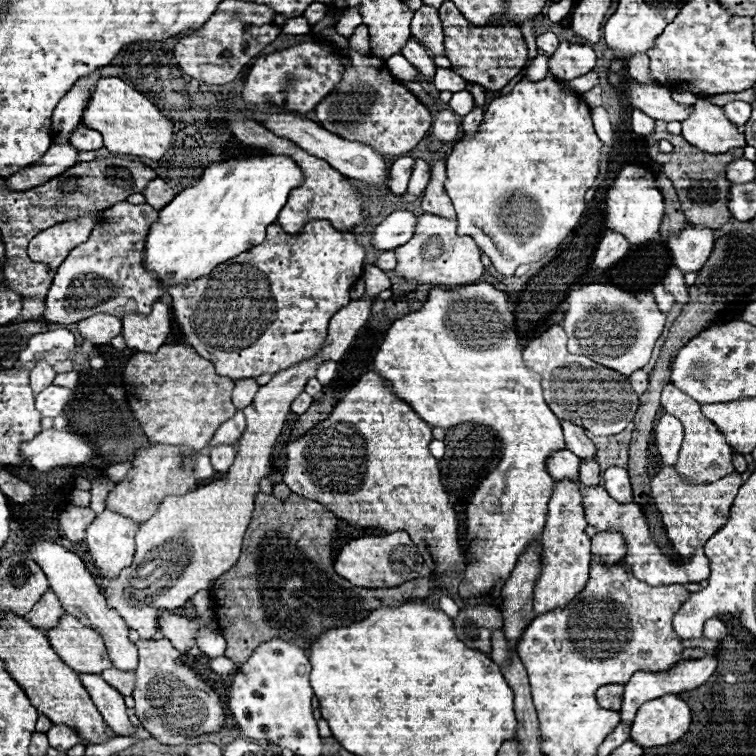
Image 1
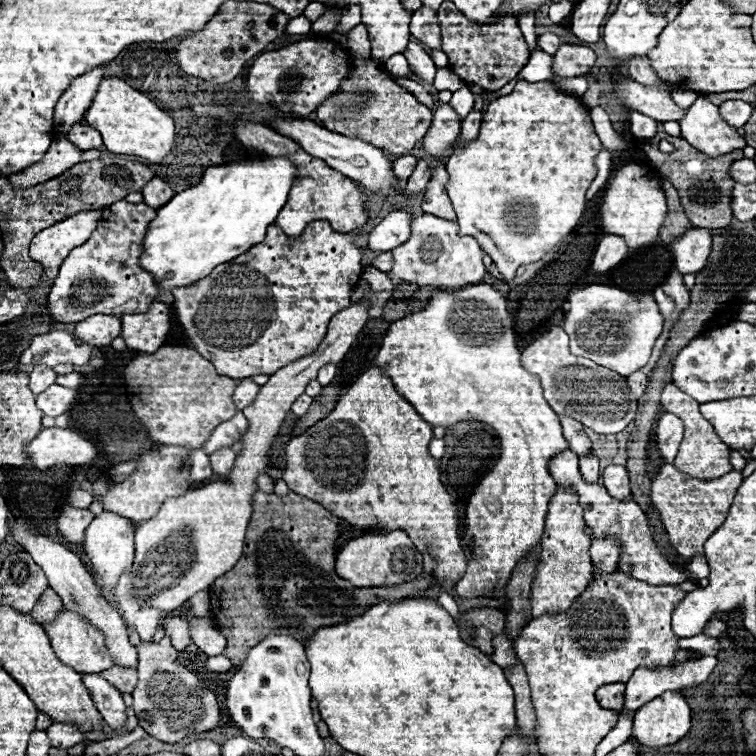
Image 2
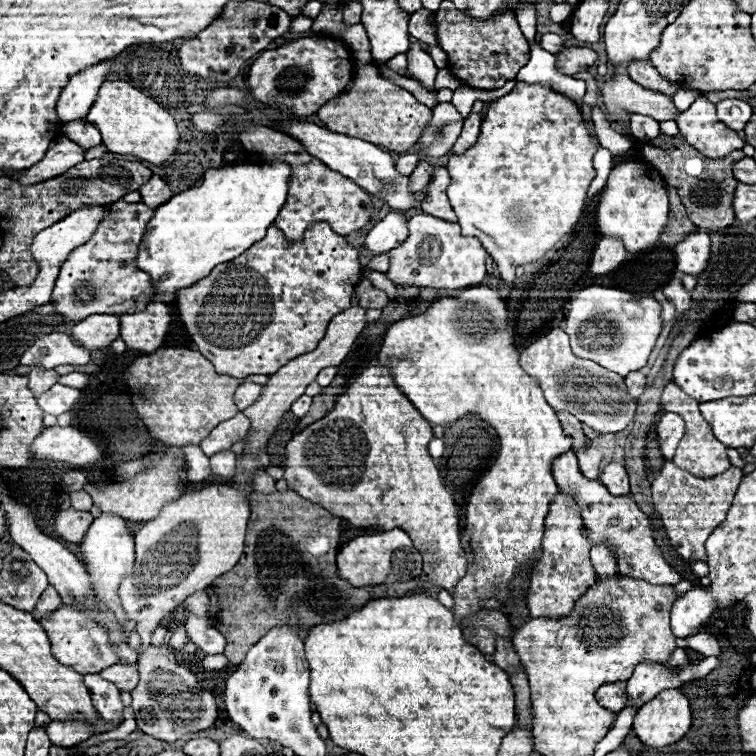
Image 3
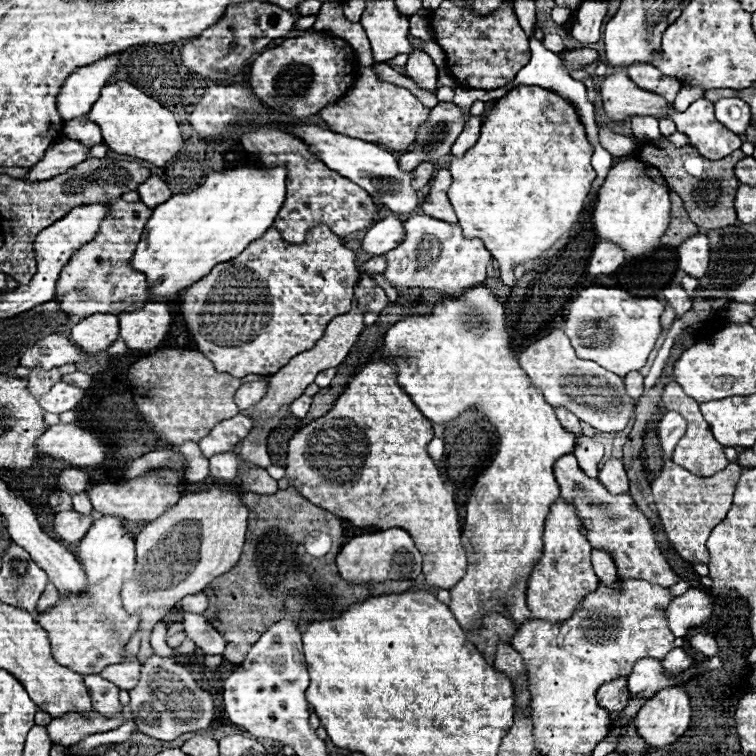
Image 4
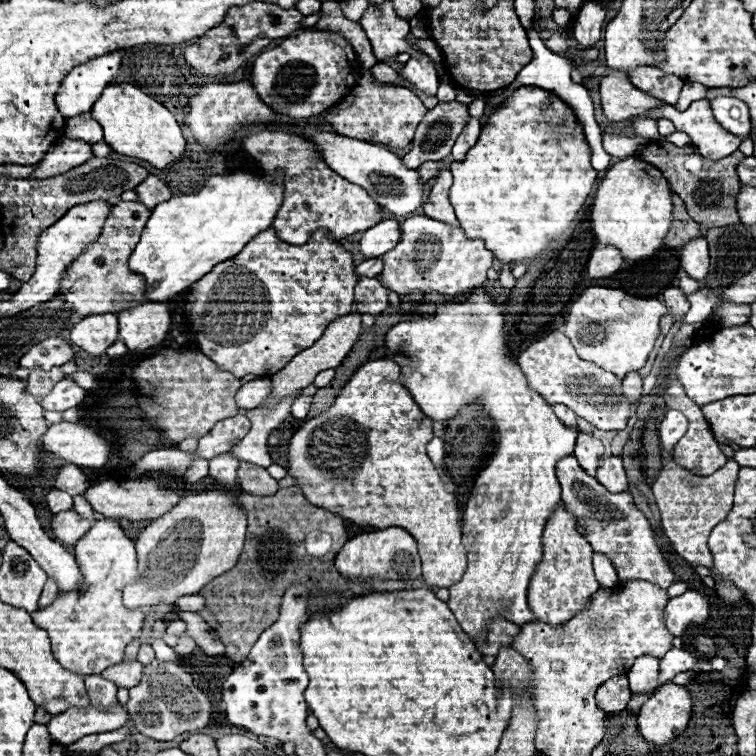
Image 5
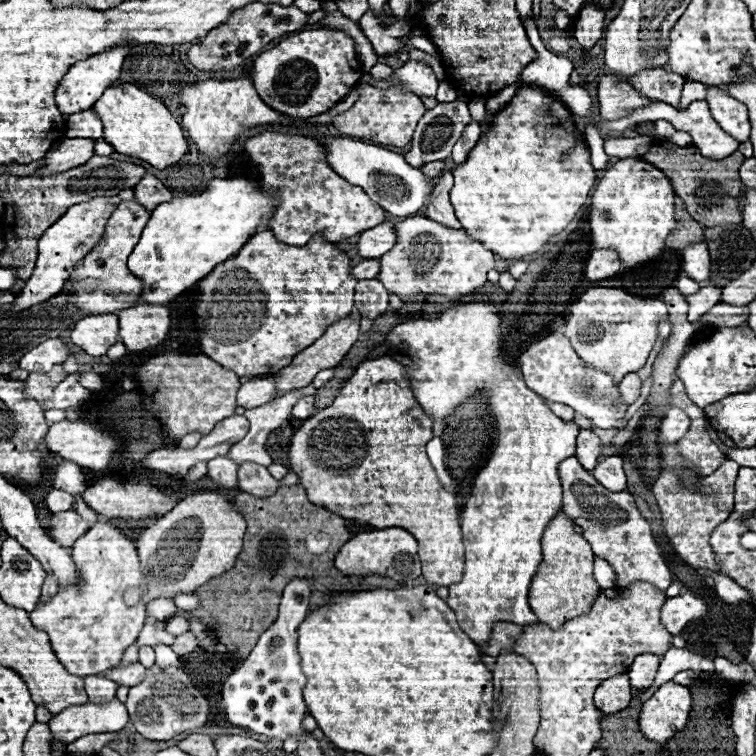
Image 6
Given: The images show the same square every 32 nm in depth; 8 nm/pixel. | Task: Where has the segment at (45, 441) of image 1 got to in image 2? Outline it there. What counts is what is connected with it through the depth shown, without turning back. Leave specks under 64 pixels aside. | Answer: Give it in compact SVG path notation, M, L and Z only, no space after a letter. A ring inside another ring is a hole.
M46 428L28 442L24 450L32 466L38 470L48 470L58 464L82 466L98 456L92 442L68 428Z

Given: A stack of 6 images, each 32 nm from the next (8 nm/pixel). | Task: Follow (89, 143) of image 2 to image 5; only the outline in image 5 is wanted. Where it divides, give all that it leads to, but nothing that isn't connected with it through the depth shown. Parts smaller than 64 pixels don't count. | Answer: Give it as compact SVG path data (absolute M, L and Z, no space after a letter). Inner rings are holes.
M90 112L74 116L74 118L68 118L64 134L66 134L66 138L80 138L80 140L92 142L92 144L102 140L102 128L98 126L96 120L92 120Z

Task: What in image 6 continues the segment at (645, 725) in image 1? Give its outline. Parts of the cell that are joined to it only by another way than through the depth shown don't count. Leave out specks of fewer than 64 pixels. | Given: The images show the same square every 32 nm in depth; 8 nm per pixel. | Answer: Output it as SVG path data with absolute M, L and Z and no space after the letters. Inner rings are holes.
M666 682L650 700L642 704L638 718L642 734L658 744L668 742L682 732L690 716L690 690L686 686Z

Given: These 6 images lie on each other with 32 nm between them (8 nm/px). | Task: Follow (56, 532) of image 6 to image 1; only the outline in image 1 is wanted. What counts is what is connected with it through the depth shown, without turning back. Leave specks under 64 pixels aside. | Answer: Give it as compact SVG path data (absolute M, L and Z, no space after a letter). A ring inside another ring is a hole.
M68 506L60 516L60 530L72 542L82 542L86 538L86 528L92 524L96 514L90 508Z

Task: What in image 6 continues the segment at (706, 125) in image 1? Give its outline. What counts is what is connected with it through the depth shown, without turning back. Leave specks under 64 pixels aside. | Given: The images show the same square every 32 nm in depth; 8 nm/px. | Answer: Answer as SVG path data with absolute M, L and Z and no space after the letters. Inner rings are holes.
M704 100L692 102L686 110L676 110L676 108L670 106L670 104L658 102L658 104L652 104L652 106L640 108L640 110L636 110L634 114L630 114L630 116L626 116L626 118L620 118L620 120L602 120L602 122L596 122L596 126L598 126L598 130L600 130L602 136L608 136L610 132L624 132L624 130L636 126L638 122L646 122L646 120L670 120L676 130L688 132L688 134L692 136L692 144L700 150L702 156L712 158L712 160L722 160L722 158L730 156L734 150L738 150L738 144L734 142L734 138L732 138L730 134L724 134L724 130L720 130L718 122L712 118L712 114L710 114L710 110L708 110L708 102L704 102Z

